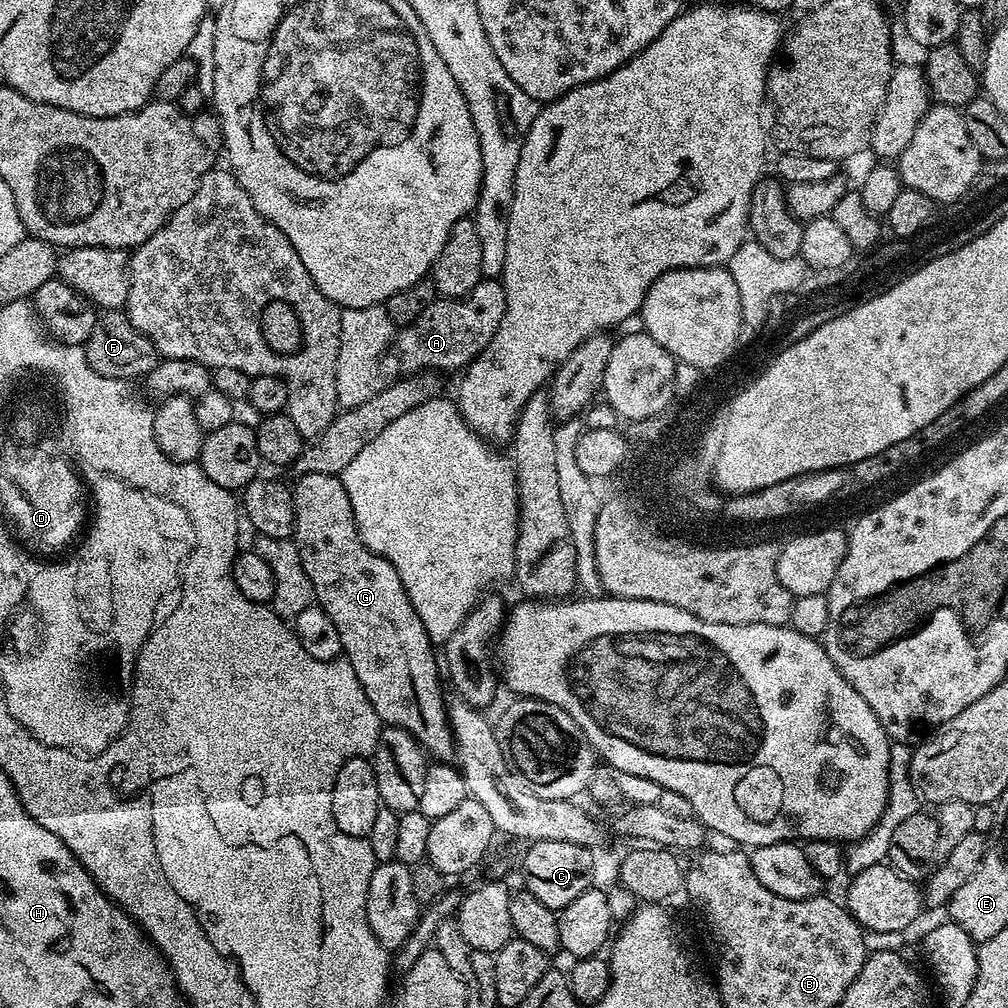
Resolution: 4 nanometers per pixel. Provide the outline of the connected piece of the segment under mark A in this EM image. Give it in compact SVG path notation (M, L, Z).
M484 278L474 286L471 295L463 299L438 298L414 322L403 325L394 340L394 352L400 355L400 364L409 373L438 372L449 374L455 368L467 369L468 365L494 338L506 314L506 290L496 278Z

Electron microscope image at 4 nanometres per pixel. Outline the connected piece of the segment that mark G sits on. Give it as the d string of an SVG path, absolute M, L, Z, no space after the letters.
M306 474L295 482L297 484L291 485L296 515L294 539L302 558L302 570L306 570L312 583L315 603L330 618L330 622L338 626L343 655L348 664L354 666L354 674L358 674L358 682L362 682L366 698L370 698L381 722L387 727L401 728L414 734L414 738L433 761L455 761L456 739L452 737L452 729L448 727L448 704L444 700L443 690L440 689L442 668L441 665L440 668L436 665L438 652L398 578L398 570L394 570L394 566L386 562L386 558L374 554L362 542L360 531L354 522L354 510L350 506L350 498L340 476Z

